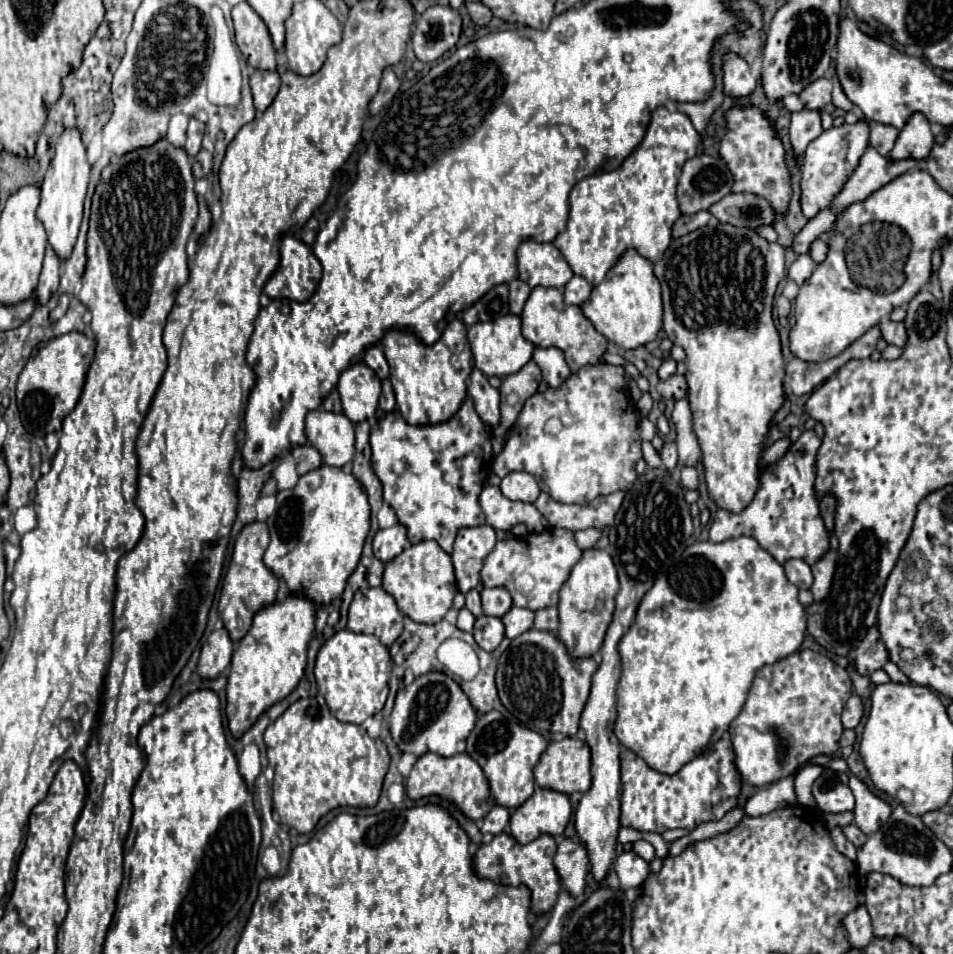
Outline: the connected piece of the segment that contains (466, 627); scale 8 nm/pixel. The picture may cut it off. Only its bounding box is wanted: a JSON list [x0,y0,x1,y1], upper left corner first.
[457,608,475,632]

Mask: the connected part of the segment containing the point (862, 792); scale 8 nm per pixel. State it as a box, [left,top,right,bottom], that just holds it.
[849,776,891,836]

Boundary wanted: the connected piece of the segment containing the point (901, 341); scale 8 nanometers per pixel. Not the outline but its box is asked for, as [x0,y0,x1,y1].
[881,320,907,348]

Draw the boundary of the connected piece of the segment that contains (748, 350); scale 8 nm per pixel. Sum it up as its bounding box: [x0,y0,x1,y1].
[655,218,785,512]

